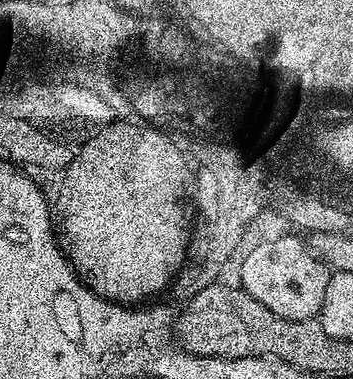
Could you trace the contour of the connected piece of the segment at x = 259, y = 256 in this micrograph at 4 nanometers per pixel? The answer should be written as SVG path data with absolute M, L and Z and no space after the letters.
M281 235L278 239L265 239L255 244L246 253L239 283L255 301L267 305L271 313L288 319L311 319L320 316L330 274L330 268L313 254L304 238Z

